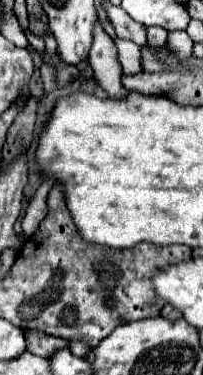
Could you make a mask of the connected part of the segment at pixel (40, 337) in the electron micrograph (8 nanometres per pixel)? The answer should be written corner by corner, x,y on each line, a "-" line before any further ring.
25,330
27,336
27,350
37,356
49,356
57,348
67,348
67,340
59,340
53,336
47,336
45,332
35,332
35,330

